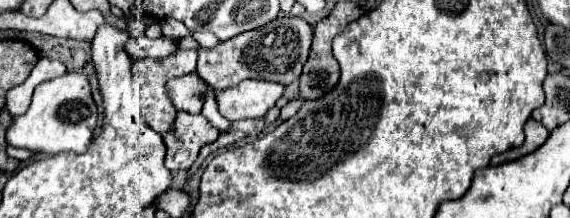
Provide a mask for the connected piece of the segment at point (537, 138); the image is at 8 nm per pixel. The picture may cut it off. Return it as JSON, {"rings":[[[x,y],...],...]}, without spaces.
{"rings":[[[530,118],[524,126],[524,134],[526,134],[526,140],[522,146],[518,148],[512,148],[508,152],[504,152],[504,160],[516,160],[516,158],[522,158],[524,154],[530,154],[532,150],[536,150],[550,134],[550,130],[542,124],[542,122],[536,122],[534,118]]]}

